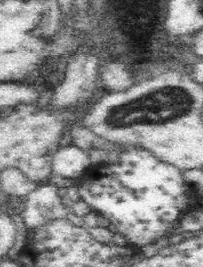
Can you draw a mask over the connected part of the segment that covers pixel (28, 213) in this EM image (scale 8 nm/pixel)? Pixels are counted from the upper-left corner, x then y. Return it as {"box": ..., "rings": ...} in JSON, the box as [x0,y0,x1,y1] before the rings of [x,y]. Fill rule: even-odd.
{"box":[21,179,66,228],"rings":[[[40,179],[34,191],[25,195],[21,216],[26,228],[42,226],[52,218],[66,218],[66,209],[60,209],[60,194],[56,185],[48,185],[47,179]]]}

